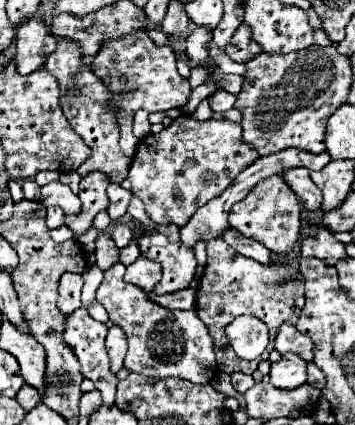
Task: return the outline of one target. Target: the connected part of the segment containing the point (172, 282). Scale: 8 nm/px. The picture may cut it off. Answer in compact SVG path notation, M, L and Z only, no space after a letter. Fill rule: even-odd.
M153 225L143 227L145 233L139 239L139 245L147 257L157 259L163 267L163 277L155 285L153 293L163 295L171 291L185 289L197 269L195 253L179 237L179 227L175 225Z

